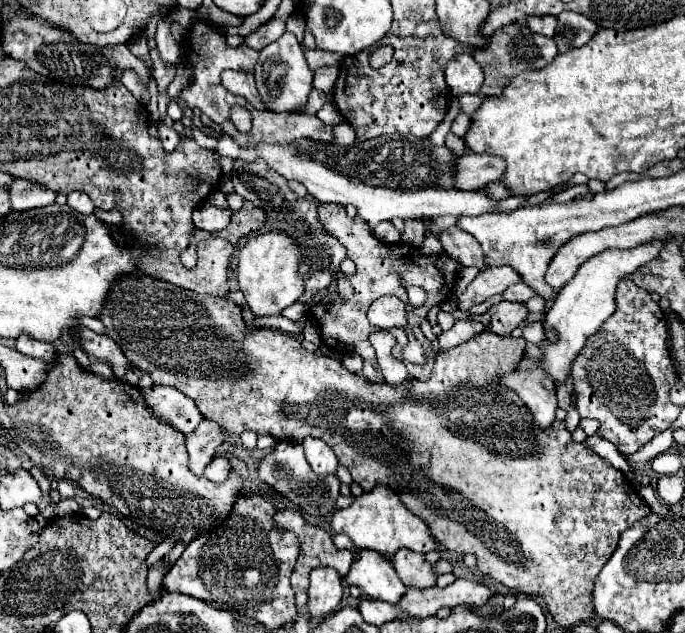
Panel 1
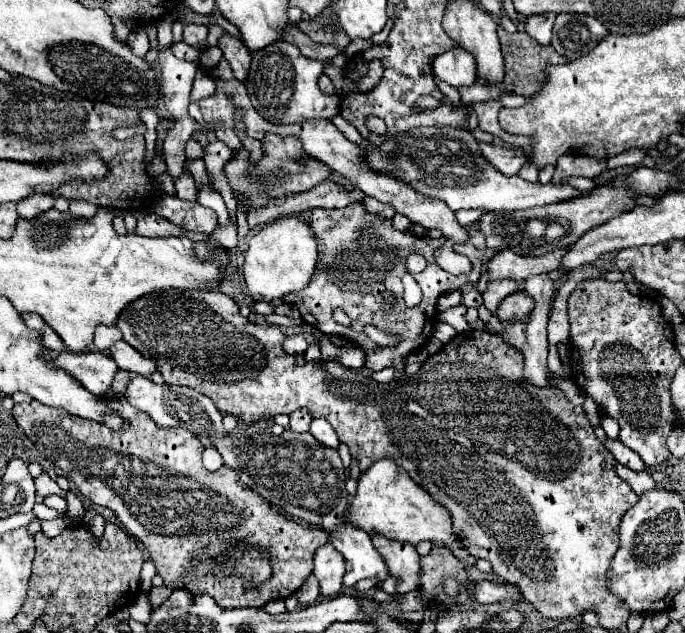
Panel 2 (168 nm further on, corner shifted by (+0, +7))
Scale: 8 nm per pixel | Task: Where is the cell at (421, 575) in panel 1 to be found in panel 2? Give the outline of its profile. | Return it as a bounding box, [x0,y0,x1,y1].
[371,535,419,593]

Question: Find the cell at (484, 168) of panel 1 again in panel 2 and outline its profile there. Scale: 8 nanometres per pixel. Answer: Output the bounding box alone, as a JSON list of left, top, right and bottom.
[479,143,527,175]

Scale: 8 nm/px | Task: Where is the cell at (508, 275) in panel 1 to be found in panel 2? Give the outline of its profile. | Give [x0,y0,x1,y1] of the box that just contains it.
[487,247,569,281]

